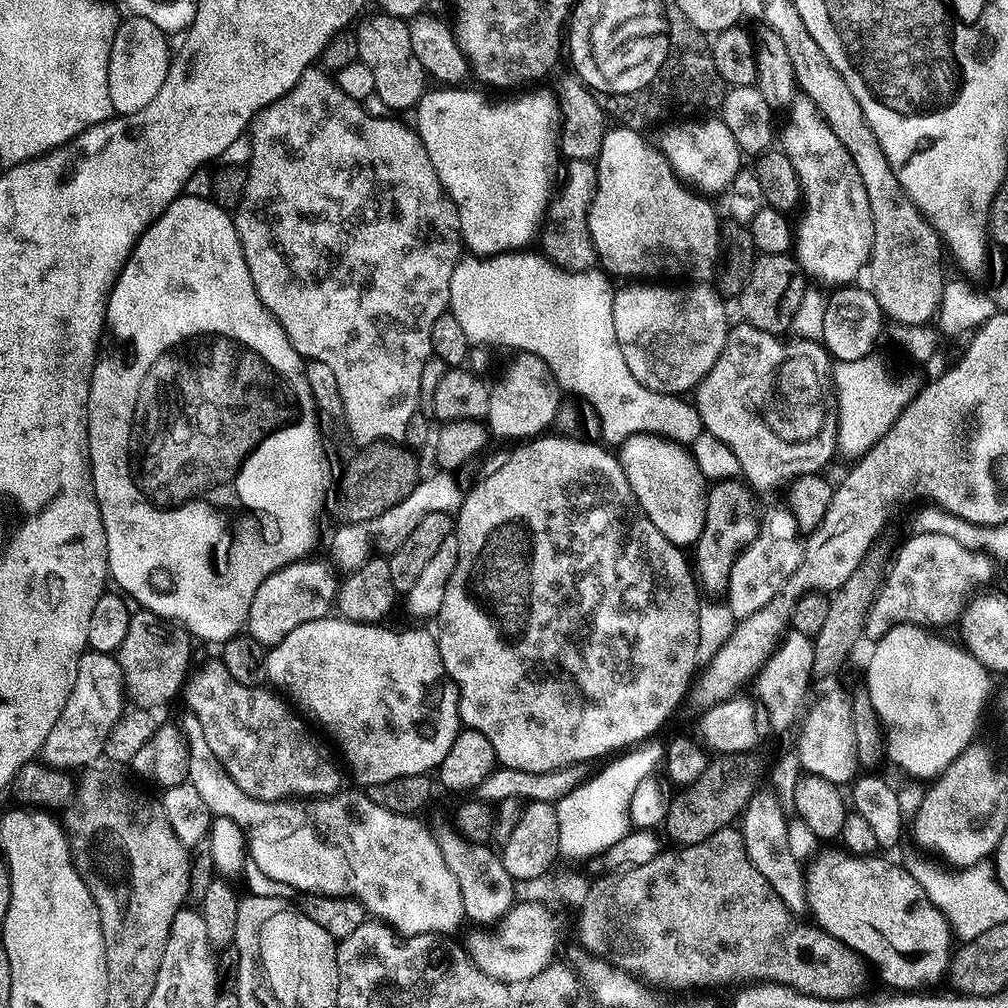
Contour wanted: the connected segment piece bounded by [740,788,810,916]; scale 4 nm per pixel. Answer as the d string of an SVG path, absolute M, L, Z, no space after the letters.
M757 789L744 807L740 816L740 833L746 846L747 856L762 876L774 887L774 892L792 913L802 916L809 911L809 893L807 875L803 863L796 859L788 843L788 825L790 823L787 809L773 789Z

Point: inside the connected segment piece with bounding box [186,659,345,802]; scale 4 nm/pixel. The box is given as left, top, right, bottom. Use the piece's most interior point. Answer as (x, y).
(269, 751)

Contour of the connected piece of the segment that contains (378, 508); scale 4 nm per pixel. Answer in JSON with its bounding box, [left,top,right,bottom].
[332,442,422,524]

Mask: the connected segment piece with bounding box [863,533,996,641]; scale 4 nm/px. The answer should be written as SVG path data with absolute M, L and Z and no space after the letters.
M913 533L909 537L897 552L889 572L885 573L868 611L863 633L872 640L880 640L900 623L934 628L957 623L996 567L994 558L985 551L965 551L959 546L952 546L945 554L942 550L944 539L940 534Z

